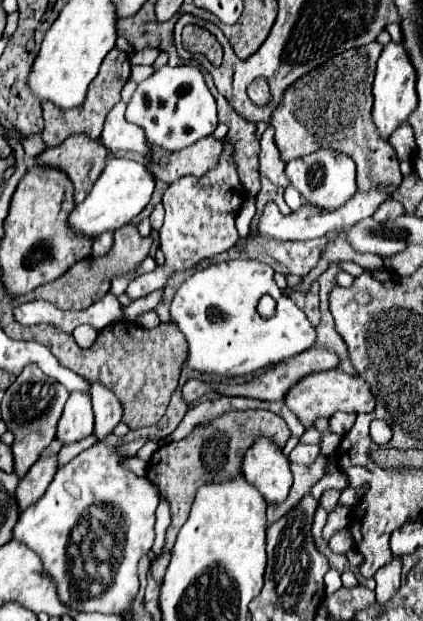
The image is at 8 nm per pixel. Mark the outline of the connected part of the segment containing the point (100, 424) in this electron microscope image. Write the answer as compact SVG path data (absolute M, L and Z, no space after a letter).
M92 382L90 394L92 394L94 416L96 416L94 436L98 440L104 440L108 434L112 434L112 430L120 422L120 418L122 418L122 406L120 406L118 398L108 388L104 388L98 382Z

